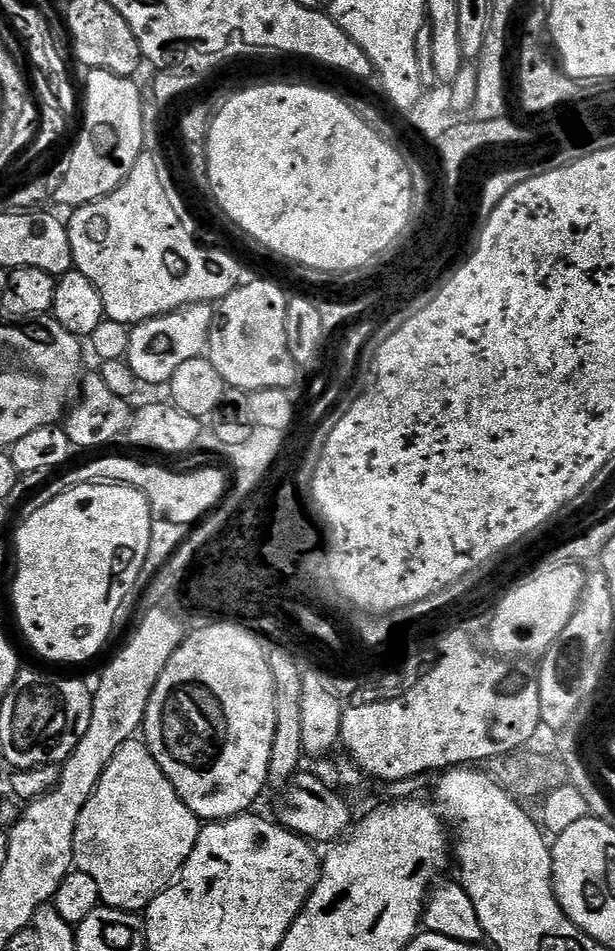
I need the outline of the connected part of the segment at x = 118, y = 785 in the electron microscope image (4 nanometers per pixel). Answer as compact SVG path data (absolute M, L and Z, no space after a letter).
M133 738L126 741L114 754L114 758L106 766L106 770L102 774L102 778L98 782L94 794L86 802L86 806L82 806L82 814L78 814L78 822L74 830L72 862L79 871L90 874L90 878L94 878L94 883L98 885L100 903L103 907L117 908L123 912L140 914L147 909L149 902L151 902L154 897L166 891L168 885L179 877L180 871L184 869L185 862L187 862L190 858L190 854L194 850L194 842L198 842L198 834L200 833L201 827L202 822L190 810L190 806L186 806L186 802L182 802L182 798L178 798L178 794L174 790L170 778L166 778L166 774L162 774L162 766L158 766L158 762L152 757L152 751L150 751L147 744L144 743L143 739Z

